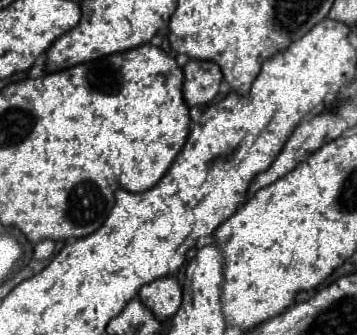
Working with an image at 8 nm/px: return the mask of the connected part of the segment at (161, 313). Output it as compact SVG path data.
M162 277L144 285L138 293L140 301L150 307L158 319L170 319L182 303L182 285L176 277Z

